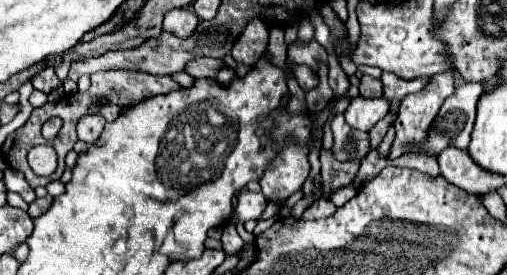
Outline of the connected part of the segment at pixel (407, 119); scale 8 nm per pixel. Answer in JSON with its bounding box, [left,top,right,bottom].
[389,68,455,160]

